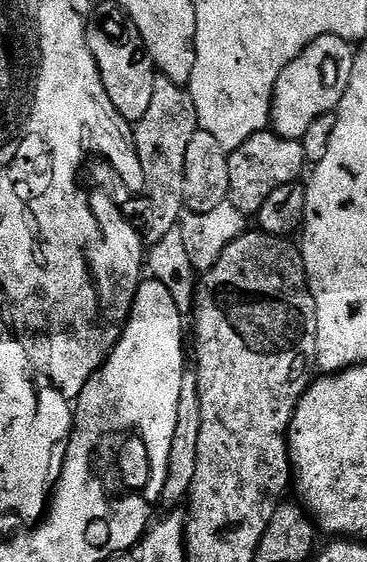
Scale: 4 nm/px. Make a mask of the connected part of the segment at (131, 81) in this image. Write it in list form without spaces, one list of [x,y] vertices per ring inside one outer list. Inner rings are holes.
[[[103,21],[100,25],[93,26],[88,33],[86,30],[85,44],[92,60],[95,61],[95,68],[99,71],[101,93],[106,104],[120,122],[128,121],[128,126],[133,127],[141,119],[141,115],[145,115],[145,111],[149,109],[149,99],[153,99],[155,82],[148,62],[139,61],[140,50],[132,34],[124,29],[115,21]]]

